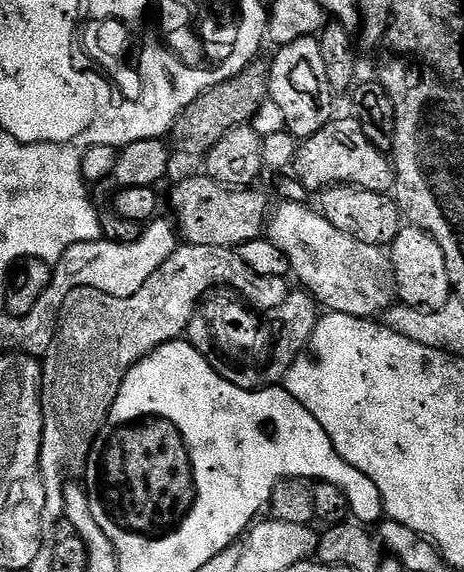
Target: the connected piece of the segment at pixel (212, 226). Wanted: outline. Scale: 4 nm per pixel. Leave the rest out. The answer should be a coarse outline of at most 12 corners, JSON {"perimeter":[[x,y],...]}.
{"perimeter":[[205,173],[170,195],[189,245],[231,249],[259,238],[258,189]]}

